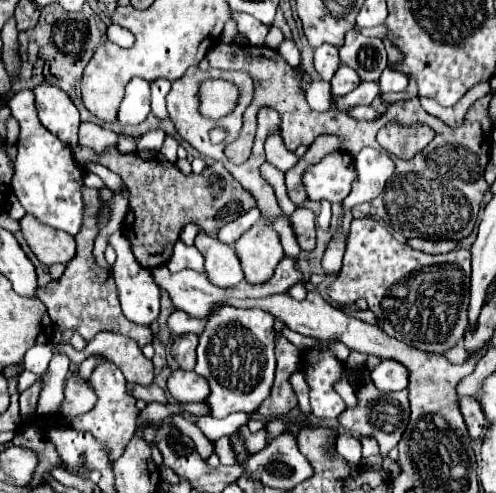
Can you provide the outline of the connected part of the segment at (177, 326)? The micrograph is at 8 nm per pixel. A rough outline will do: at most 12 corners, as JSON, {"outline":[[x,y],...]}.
{"outline":[[182,310],[168,318],[172,334],[202,334],[206,318],[190,318]]}

